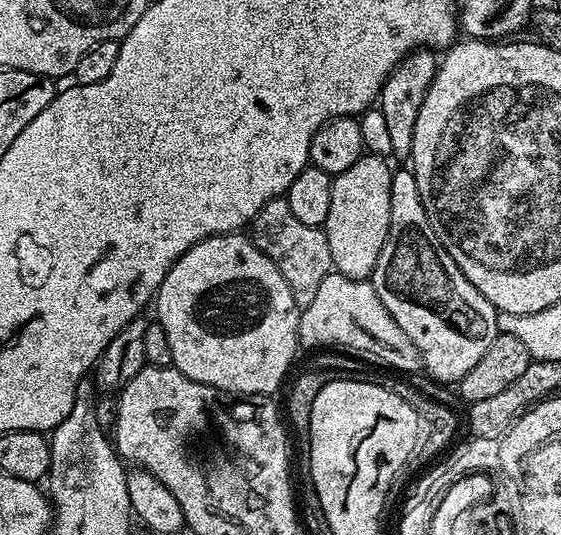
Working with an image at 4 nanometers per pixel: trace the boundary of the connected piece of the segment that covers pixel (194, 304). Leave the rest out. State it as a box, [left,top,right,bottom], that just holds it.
[153,232,301,395]

